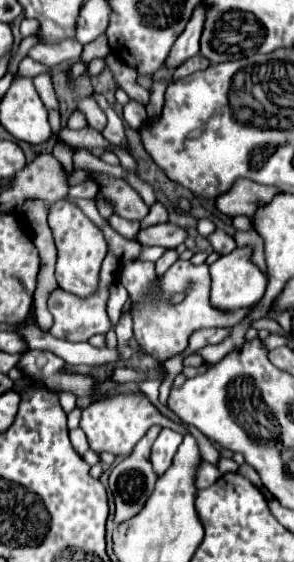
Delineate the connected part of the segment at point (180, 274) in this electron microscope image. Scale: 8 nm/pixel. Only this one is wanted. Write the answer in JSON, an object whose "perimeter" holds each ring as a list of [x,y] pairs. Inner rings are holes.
{"perimeter":[[[177,260],[161,278],[167,278],[167,284],[159,284],[159,310],[145,308],[145,326],[135,326],[133,334],[141,348],[157,358],[171,358],[179,352],[183,352],[189,344],[189,336],[197,328],[209,328],[209,326],[233,326],[239,324],[253,308],[243,310],[219,310],[209,300],[211,290],[211,276],[209,266],[201,264],[195,266],[187,260]],[[177,292],[187,292],[185,300],[175,304],[171,298]]]}

